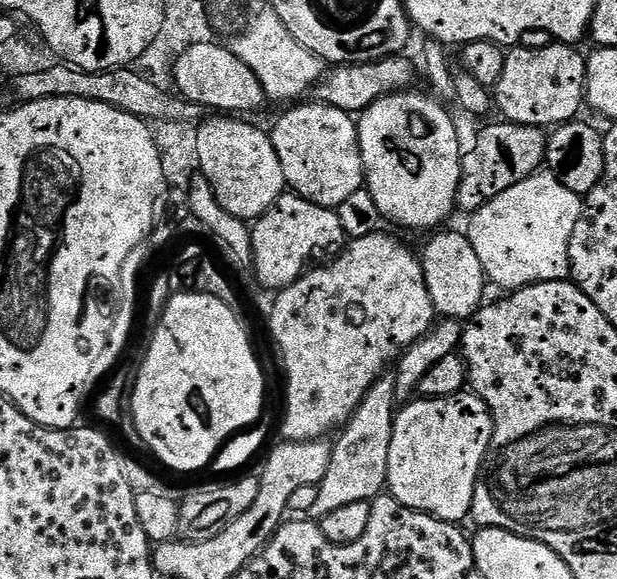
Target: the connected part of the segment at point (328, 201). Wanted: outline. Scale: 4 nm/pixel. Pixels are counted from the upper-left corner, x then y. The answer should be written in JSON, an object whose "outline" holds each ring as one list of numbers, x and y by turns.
{"outline":[[305,102,290,106,286,115,278,117,271,130,275,153,279,153,279,165,283,165,283,177,292,194,301,195,320,207,335,209,351,193,365,187,357,123,348,111,328,107,326,103]]}

